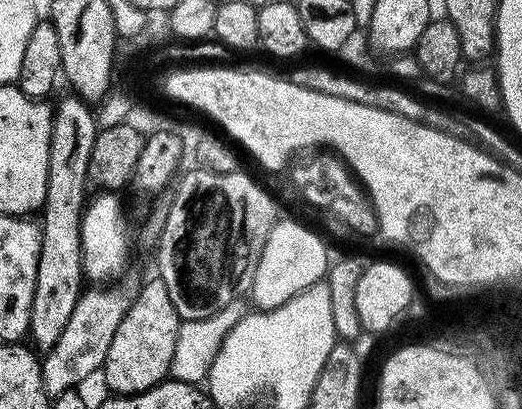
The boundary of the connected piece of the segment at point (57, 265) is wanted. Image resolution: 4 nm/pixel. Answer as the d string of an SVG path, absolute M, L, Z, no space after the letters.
M75 94L63 97L54 105L47 196L41 209L40 256L29 317L30 339L33 338L43 352L49 351L59 340L83 292L81 217L87 204L89 160L99 131L91 110L92 107Z

